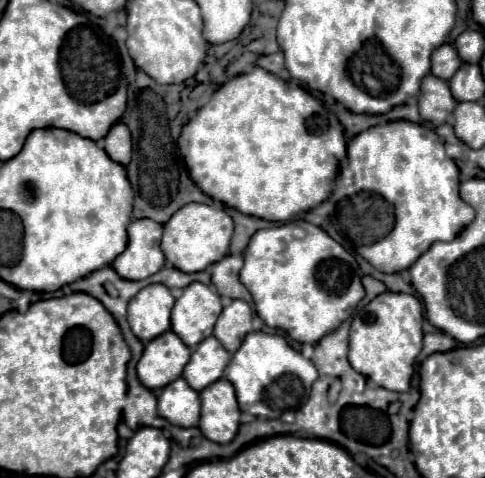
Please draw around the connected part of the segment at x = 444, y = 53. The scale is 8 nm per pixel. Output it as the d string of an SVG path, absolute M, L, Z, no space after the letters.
M444 44L440 46L440 50L432 52L432 74L442 80L450 80L460 64L460 56L456 54L452 44Z

